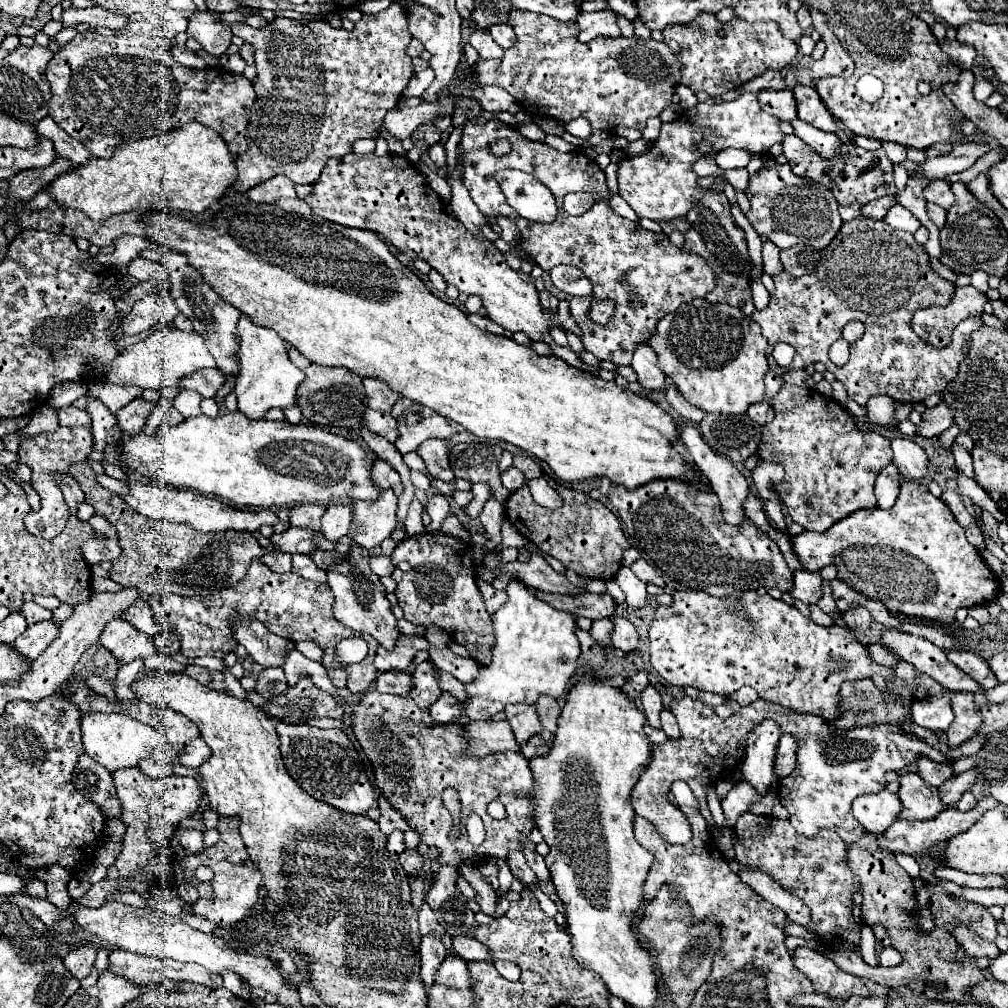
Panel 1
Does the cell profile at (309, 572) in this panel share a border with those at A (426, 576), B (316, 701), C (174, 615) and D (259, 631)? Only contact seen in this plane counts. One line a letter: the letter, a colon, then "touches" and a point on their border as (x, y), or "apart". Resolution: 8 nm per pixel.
A: apart
B: apart
C: touches (307, 578)
D: apart

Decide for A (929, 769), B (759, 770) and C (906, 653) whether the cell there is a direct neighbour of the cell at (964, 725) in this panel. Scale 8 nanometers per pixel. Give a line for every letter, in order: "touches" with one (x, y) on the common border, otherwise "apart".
A: apart
B: apart
C: touches (963, 691)

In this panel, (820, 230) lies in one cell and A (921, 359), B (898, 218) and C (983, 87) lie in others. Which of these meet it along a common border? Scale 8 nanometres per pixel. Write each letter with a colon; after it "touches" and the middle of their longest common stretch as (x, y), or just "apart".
A: touches (834, 237)
B: apart
C: apart

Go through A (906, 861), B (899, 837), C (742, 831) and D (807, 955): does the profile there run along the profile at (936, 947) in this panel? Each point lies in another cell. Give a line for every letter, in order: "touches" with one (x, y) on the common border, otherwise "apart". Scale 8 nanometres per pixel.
A: touches (903, 868)
B: touches (882, 848)
C: touches (858, 882)
D: touches (842, 968)

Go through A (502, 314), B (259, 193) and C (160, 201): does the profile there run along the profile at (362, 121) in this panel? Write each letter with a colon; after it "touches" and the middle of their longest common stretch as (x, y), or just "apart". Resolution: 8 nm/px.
A: touches (326, 163)
B: touches (271, 178)
C: touches (236, 170)

